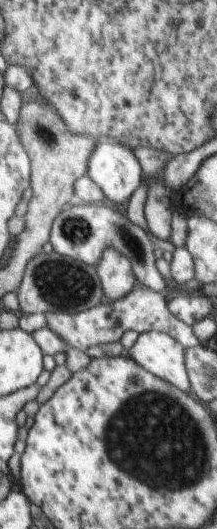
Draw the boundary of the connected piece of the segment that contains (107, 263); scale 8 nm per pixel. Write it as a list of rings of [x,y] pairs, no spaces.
[[[104,249],[96,267],[103,293],[110,301],[122,298],[134,288],[136,275],[128,258],[119,250]]]

